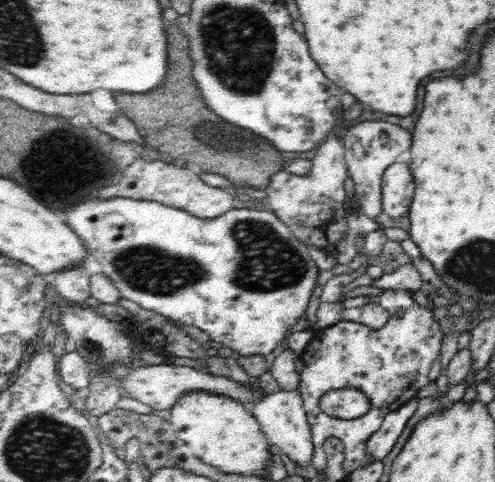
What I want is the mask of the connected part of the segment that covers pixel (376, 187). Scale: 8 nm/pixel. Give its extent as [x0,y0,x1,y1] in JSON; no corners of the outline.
[344,121,412,218]

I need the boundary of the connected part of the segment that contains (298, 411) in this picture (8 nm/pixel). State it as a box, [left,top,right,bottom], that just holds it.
[249,390,313,466]

